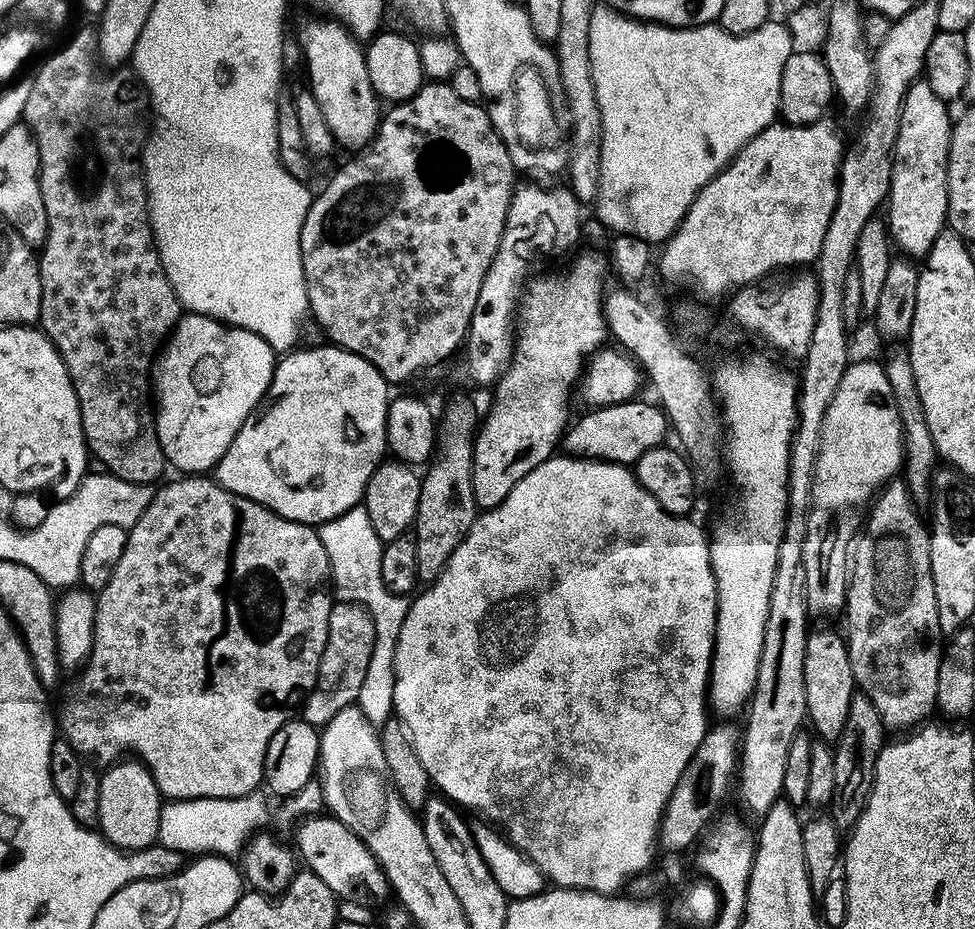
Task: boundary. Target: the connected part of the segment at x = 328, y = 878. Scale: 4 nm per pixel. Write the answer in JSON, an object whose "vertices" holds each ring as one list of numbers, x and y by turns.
{"vertices":[[317,814,302,820,295,829,297,855,303,865,326,882,337,901,389,899,386,874,370,850,345,824,328,814]]}

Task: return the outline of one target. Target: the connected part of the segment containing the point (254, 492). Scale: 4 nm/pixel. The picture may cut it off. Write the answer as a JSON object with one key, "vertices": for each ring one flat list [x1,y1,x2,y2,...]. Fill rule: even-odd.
{"vertices":[[336,345,327,346,328,348,304,348,301,352,297,350,289,351,279,357,276,369,272,375,270,386,266,390,263,400,259,406,249,414,242,430,230,442,226,454,216,464,214,469,214,479,217,480,226,490,238,494,242,498,250,498,262,506,266,506,274,514,278,514,287,520,302,522,319,526,338,518,342,513,346,513,352,507,357,507,362,501,365,492,366,482,369,481,371,474,380,464,387,453,387,440,385,438,385,422,388,413,388,401,390,399,390,385,382,378,378,369,352,351,346,351]]}

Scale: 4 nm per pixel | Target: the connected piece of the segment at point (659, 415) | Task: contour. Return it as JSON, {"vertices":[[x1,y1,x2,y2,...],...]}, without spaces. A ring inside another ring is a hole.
{"vertices":[[633,398,601,408,589,407,585,416,577,420,575,417,569,423,562,437,563,451,582,460,606,460,610,464,635,465,646,450,661,447,665,443,664,435,670,432,663,408,640,399]]}

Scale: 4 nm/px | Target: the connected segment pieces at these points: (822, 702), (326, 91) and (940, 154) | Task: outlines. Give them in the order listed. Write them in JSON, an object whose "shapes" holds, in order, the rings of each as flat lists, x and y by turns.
{"shapes":[[[813,627,806,642,806,720,821,741,835,742,846,728,850,698,858,690,854,670,850,670,848,641,832,628]],[[316,18,300,32,300,48,312,79,310,91,318,98,322,114,341,149,363,150,376,137,382,119,382,101,372,89,370,70,366,70,365,49,355,36,331,18]],[[921,78,910,86,904,99,898,138,892,151,892,181,886,201,888,216,886,223,889,237,895,247,909,258,927,257,934,242,945,231,948,218,948,155,950,154,950,138,952,137,953,117,948,117,949,105,934,90,930,90,927,79]]]}

